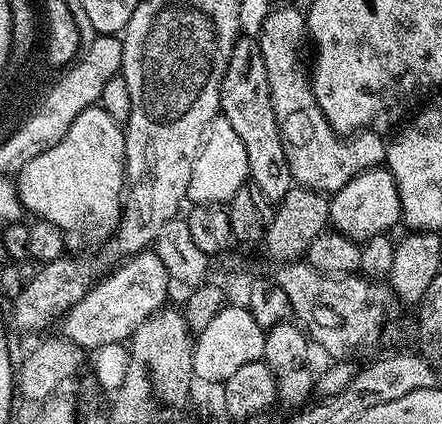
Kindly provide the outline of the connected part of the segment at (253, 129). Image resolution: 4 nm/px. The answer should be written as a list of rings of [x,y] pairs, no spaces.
[[[239,35],[234,44],[230,65],[228,70],[224,70],[220,86],[220,102],[221,115],[232,122],[232,130],[236,130],[240,142],[244,142],[244,151],[248,153],[249,179],[260,186],[260,190],[264,190],[264,198],[271,202],[282,200],[292,186],[288,158],[284,158],[284,142],[276,126],[276,114],[272,110],[272,94],[268,86],[268,69],[264,67],[264,54],[253,35]]]

